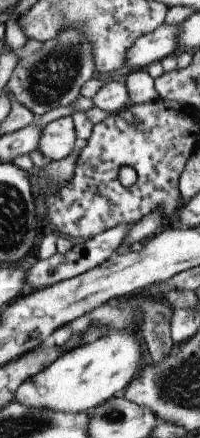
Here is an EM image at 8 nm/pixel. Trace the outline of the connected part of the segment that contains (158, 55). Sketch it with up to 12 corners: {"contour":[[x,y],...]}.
{"contour":[[162,23],[128,49],[124,71],[179,52],[178,25]]}

